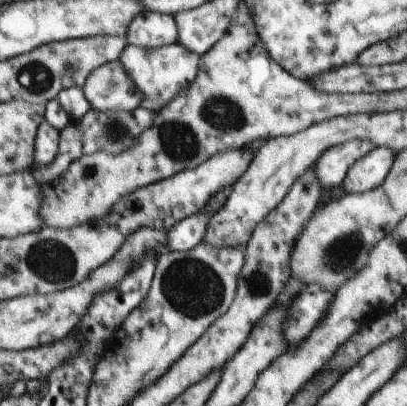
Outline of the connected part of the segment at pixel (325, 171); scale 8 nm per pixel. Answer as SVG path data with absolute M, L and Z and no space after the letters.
M352 139L345 143L338 143L330 149L322 152L314 166L314 175L318 179L318 185L321 187L339 186L348 171L348 167L366 153L370 153L374 145L370 141L358 141Z

